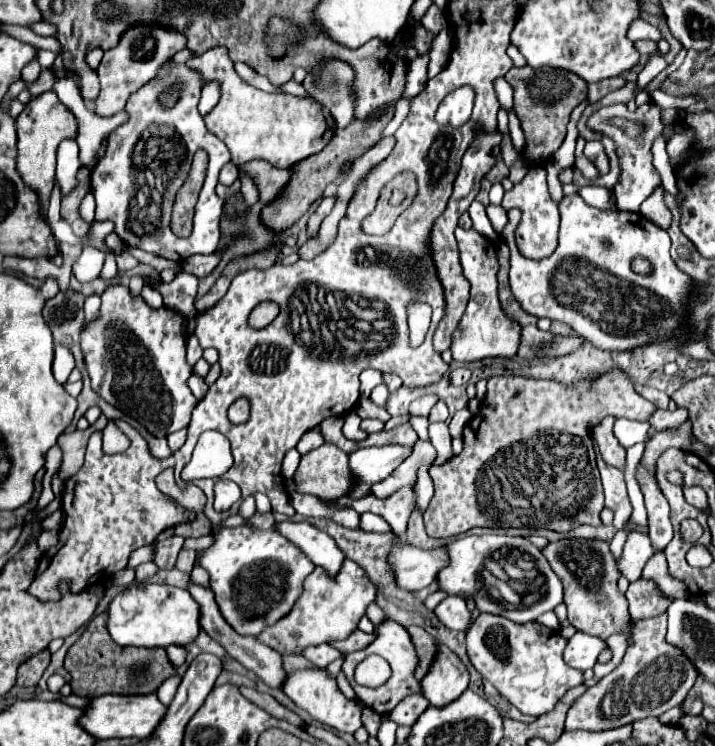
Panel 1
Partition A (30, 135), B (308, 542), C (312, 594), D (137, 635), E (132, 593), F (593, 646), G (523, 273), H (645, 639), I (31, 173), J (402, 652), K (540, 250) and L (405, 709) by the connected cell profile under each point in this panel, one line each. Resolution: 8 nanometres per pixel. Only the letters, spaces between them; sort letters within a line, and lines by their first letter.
A I
B
C
D E
F
G
H
J
K
L

